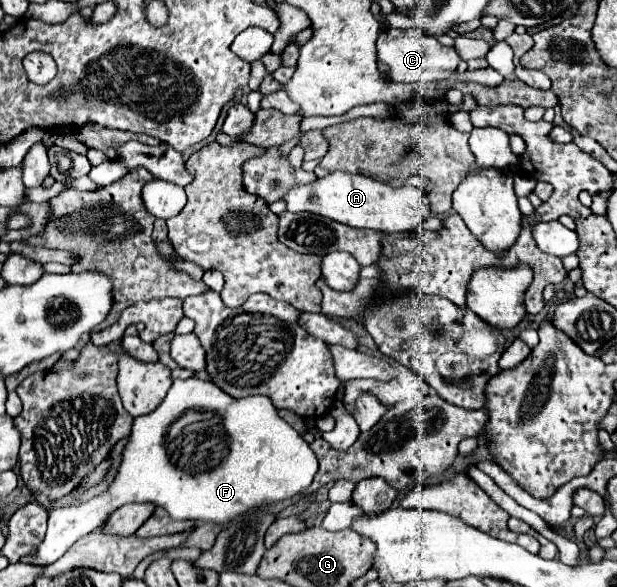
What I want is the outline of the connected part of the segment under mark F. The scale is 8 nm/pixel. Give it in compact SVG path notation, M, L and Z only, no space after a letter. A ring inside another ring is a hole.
M195 376L189 380L175 380L169 394L155 412L151 412L149 416L135 418L129 444L123 452L119 474L111 484L111 488L99 498L93 498L89 502L79 502L67 508L51 510L45 540L35 548L35 552L23 556L21 562L33 566L53 564L63 556L63 552L69 546L73 546L73 542L97 530L111 512L115 512L117 508L129 502L153 502L165 508L169 516L175 520L225 524L231 522L235 516L247 512L249 508L261 504L273 504L301 494L313 482L315 472L317 472L317 458L313 450L299 436L297 430L293 430L285 420L279 418L277 408L265 396L249 396L237 400L221 392L221 388L217 388L213 382L205 382ZM179 418L181 424L175 426Z

